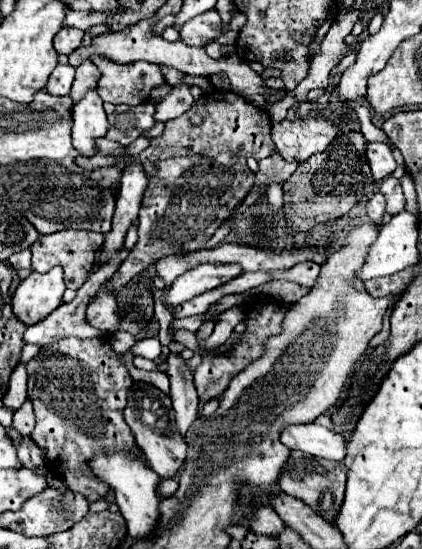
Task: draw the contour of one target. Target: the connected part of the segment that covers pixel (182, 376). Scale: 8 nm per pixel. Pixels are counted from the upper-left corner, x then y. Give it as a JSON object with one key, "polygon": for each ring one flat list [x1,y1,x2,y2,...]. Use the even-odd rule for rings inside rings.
{"polygon":[[169,353,167,365,169,365,167,375,171,381,171,399,177,417,177,427,181,435,185,435,189,425,197,419,197,407,199,407,199,397,193,385,193,369,185,363,185,359,179,353]]}

